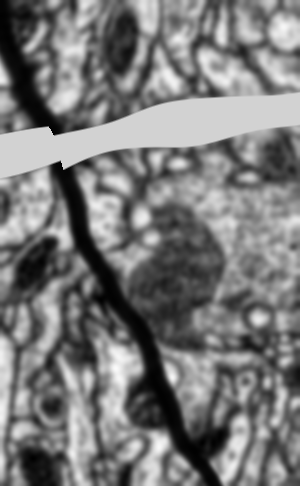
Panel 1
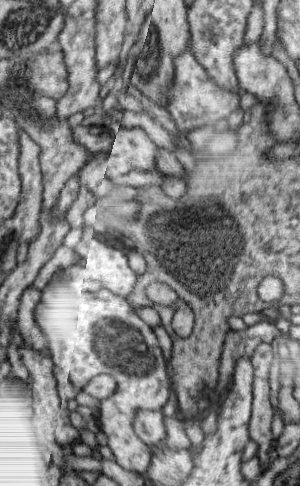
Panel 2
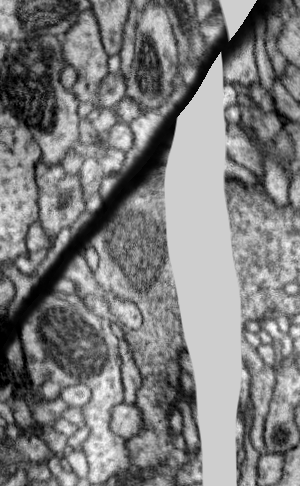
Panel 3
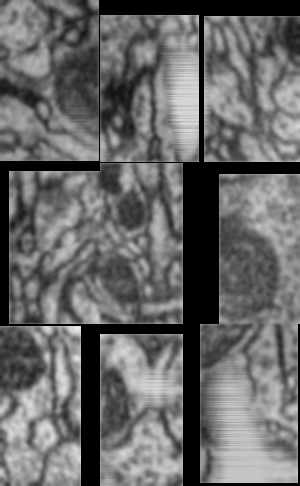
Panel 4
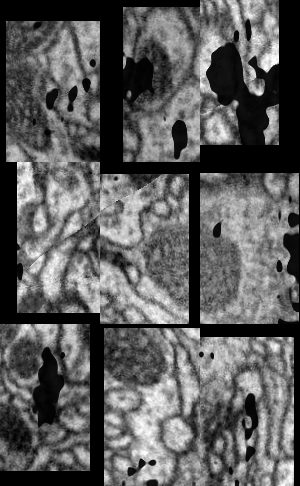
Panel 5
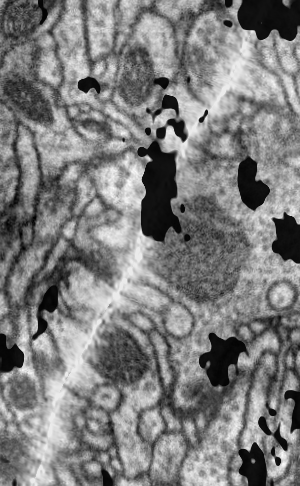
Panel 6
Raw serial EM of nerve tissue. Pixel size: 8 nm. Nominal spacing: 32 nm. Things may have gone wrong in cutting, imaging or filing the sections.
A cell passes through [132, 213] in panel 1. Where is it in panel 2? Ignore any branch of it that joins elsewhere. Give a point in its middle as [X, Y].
[170, 166]

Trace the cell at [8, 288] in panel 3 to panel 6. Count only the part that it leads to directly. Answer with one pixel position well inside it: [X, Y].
[2, 304]

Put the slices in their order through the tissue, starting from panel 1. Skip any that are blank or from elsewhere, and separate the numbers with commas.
1, 2, 6, 4, 5, 3

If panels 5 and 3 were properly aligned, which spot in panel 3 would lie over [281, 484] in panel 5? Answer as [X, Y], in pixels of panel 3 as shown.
[266, 476]

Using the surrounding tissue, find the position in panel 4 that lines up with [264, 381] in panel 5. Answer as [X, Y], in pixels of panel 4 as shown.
[159, 56]

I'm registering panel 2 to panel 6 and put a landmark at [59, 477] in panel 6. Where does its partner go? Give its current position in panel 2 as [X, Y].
[55, 463]

